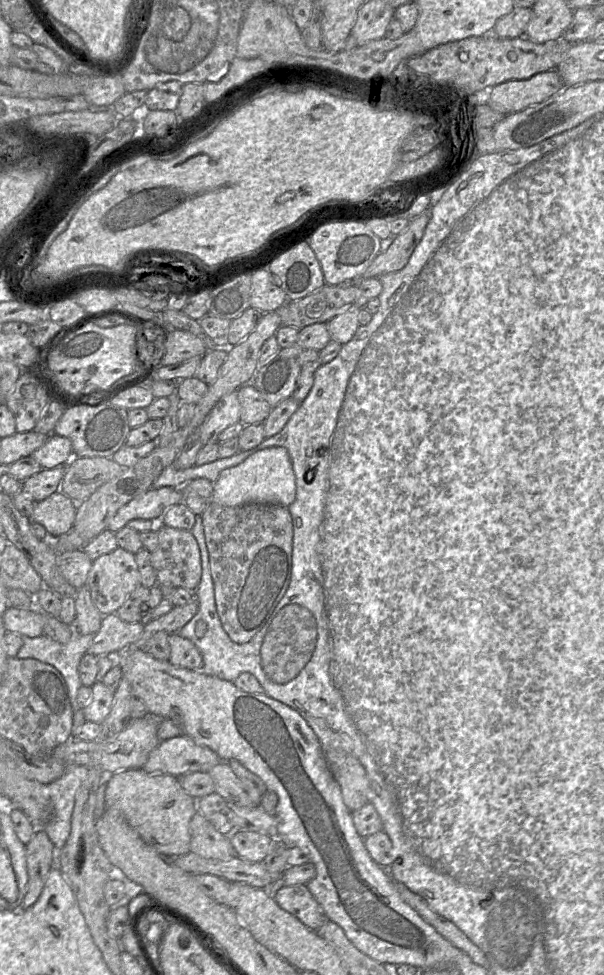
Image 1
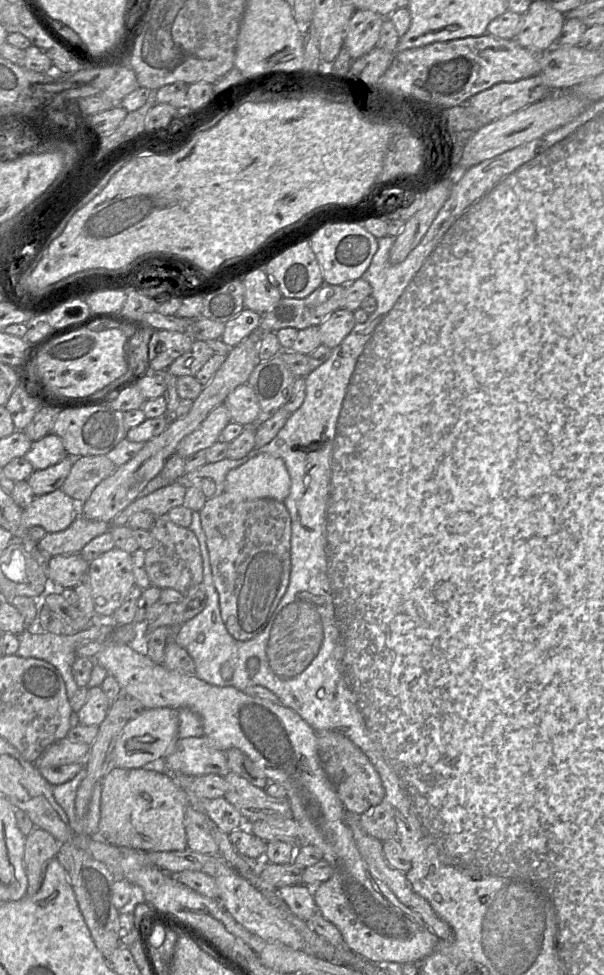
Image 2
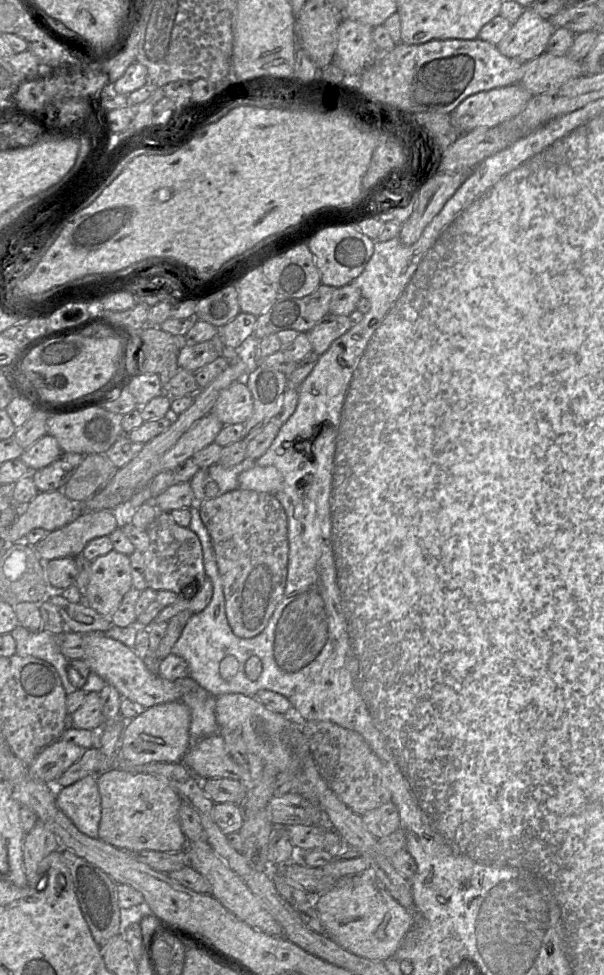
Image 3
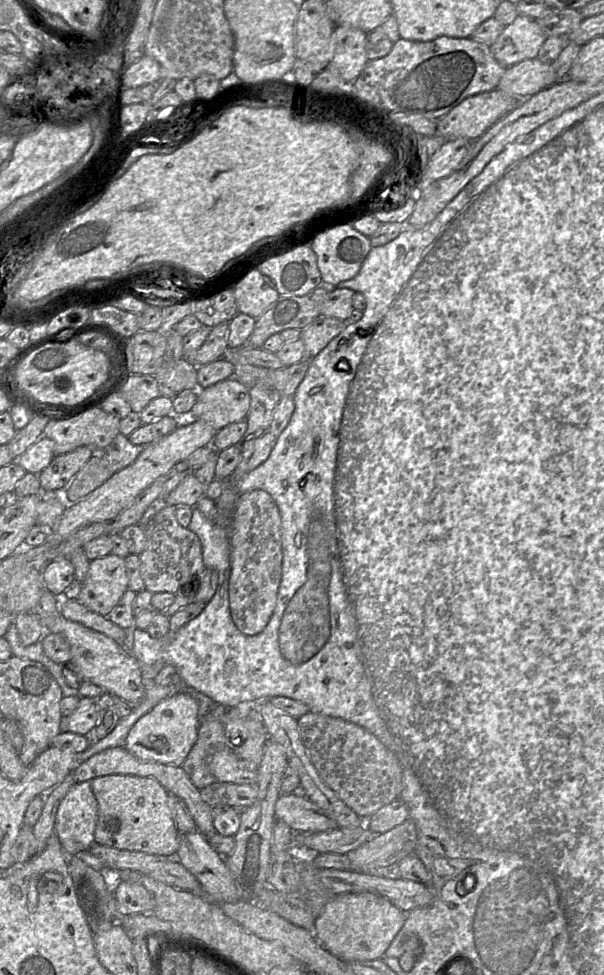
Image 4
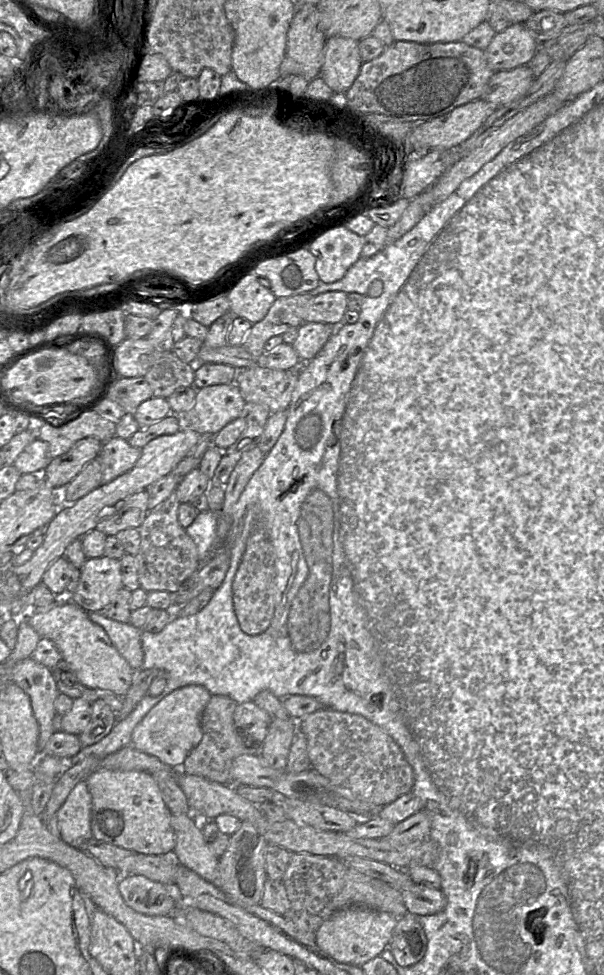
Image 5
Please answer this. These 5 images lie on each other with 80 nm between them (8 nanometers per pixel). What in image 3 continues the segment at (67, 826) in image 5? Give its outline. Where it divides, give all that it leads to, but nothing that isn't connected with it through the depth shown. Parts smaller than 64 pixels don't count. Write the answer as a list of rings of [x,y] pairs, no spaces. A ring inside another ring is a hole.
[[[86,776],[55,791],[58,808],[80,832],[91,838],[98,837],[101,819],[101,796],[97,776]]]

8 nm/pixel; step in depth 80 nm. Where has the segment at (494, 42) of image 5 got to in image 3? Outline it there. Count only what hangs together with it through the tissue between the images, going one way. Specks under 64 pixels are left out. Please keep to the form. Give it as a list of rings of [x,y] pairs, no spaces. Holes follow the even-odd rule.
[[[530,7],[512,24],[510,30],[496,44],[499,52],[511,59],[527,62],[546,52],[555,27]]]

